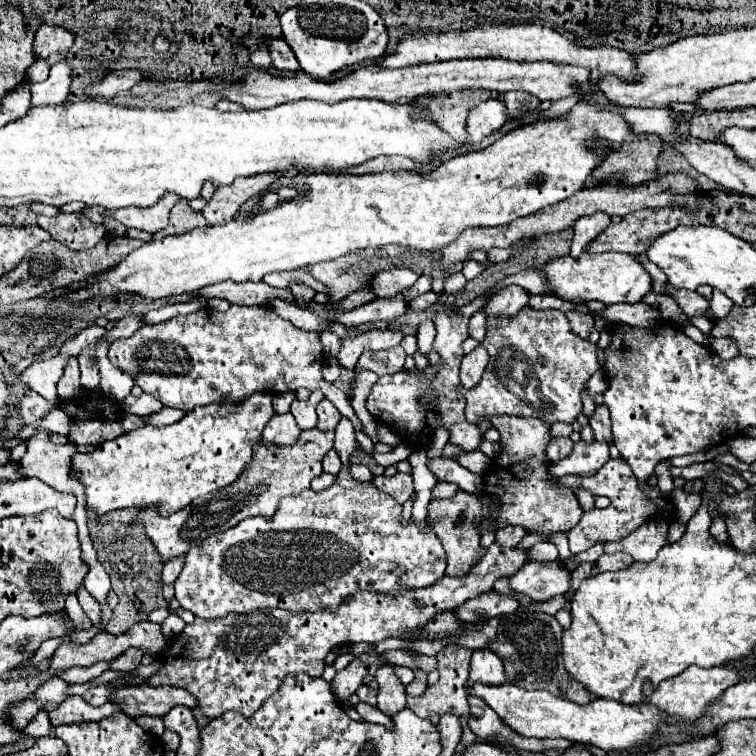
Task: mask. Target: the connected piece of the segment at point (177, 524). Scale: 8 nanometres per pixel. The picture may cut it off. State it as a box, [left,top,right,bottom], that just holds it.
[139,428,335,560]

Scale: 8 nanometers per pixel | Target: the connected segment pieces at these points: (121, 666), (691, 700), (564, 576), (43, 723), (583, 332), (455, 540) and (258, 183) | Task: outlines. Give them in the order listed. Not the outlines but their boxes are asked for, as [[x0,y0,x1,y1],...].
[[111,648,145,670],[645,666,741,718],[509,562,571,602],[23,710,53,739],[565,310,593,338],[429,490,481,578],[203,172,285,224]]

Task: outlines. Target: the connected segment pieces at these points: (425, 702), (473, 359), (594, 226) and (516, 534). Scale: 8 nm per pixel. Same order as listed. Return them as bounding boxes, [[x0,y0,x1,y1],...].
[[407,646,471,718],[459,346,489,390],[571,212,611,256],[495,526,525,548]]

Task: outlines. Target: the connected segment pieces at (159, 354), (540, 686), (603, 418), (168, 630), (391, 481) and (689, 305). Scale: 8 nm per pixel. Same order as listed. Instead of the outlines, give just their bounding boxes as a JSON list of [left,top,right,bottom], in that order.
[[109,304,361,430],[489,612,591,704],[589,404,611,444],[161,614,185,638],[373,474,413,504],[665,284,709,316]]

